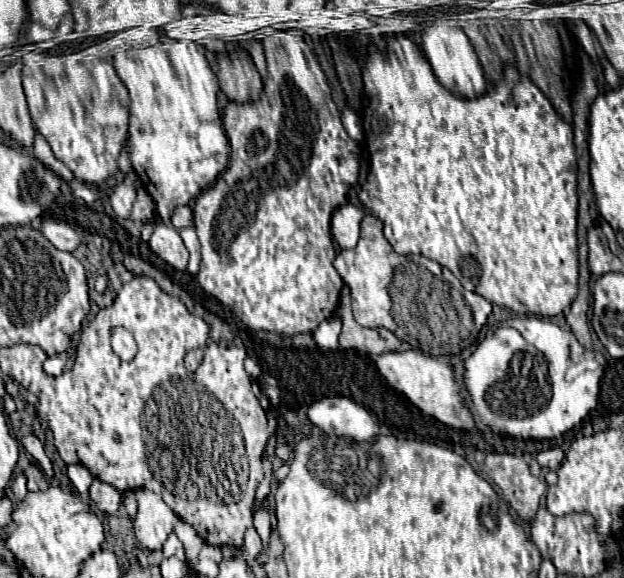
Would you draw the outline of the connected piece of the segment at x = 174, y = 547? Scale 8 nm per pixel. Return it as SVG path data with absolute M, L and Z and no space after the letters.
M171 533L169 535L169 539L167 539L167 543L163 545L163 555L165 557L177 557L177 559L181 559L181 561L185 561L185 551L183 551L183 545L181 545L181 541Z

